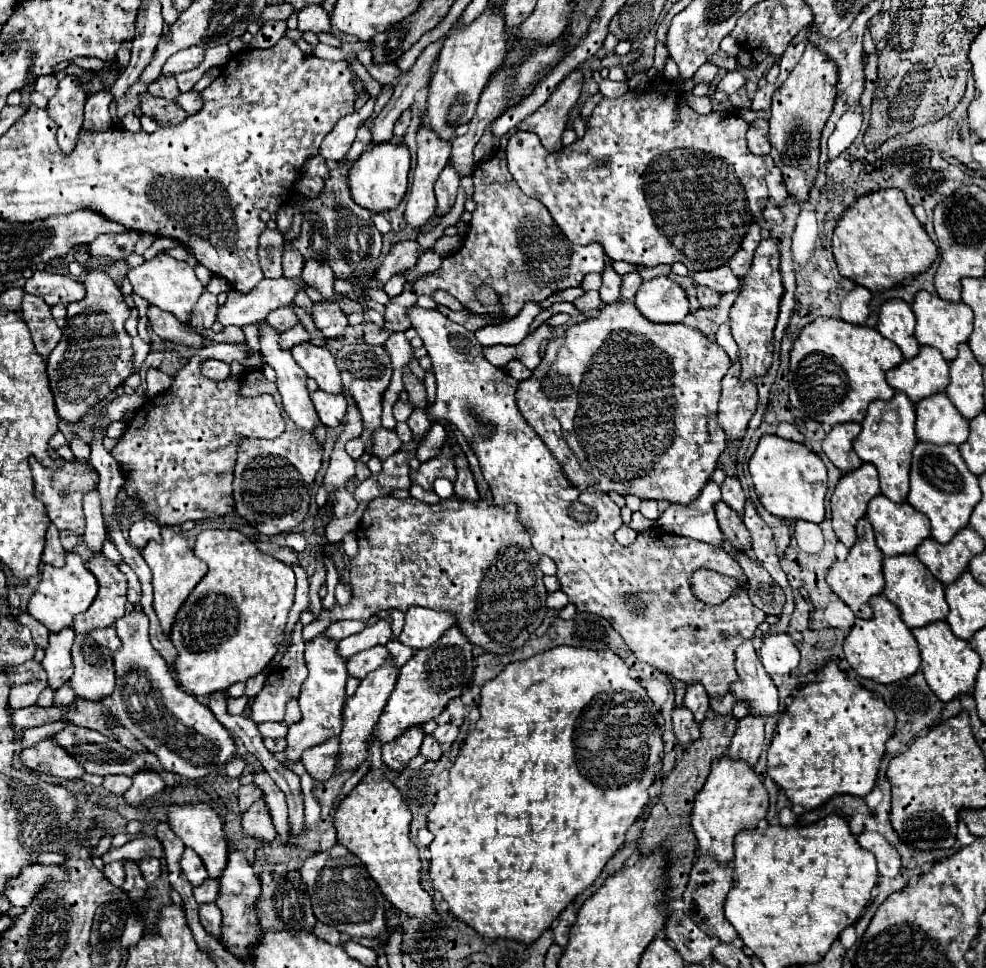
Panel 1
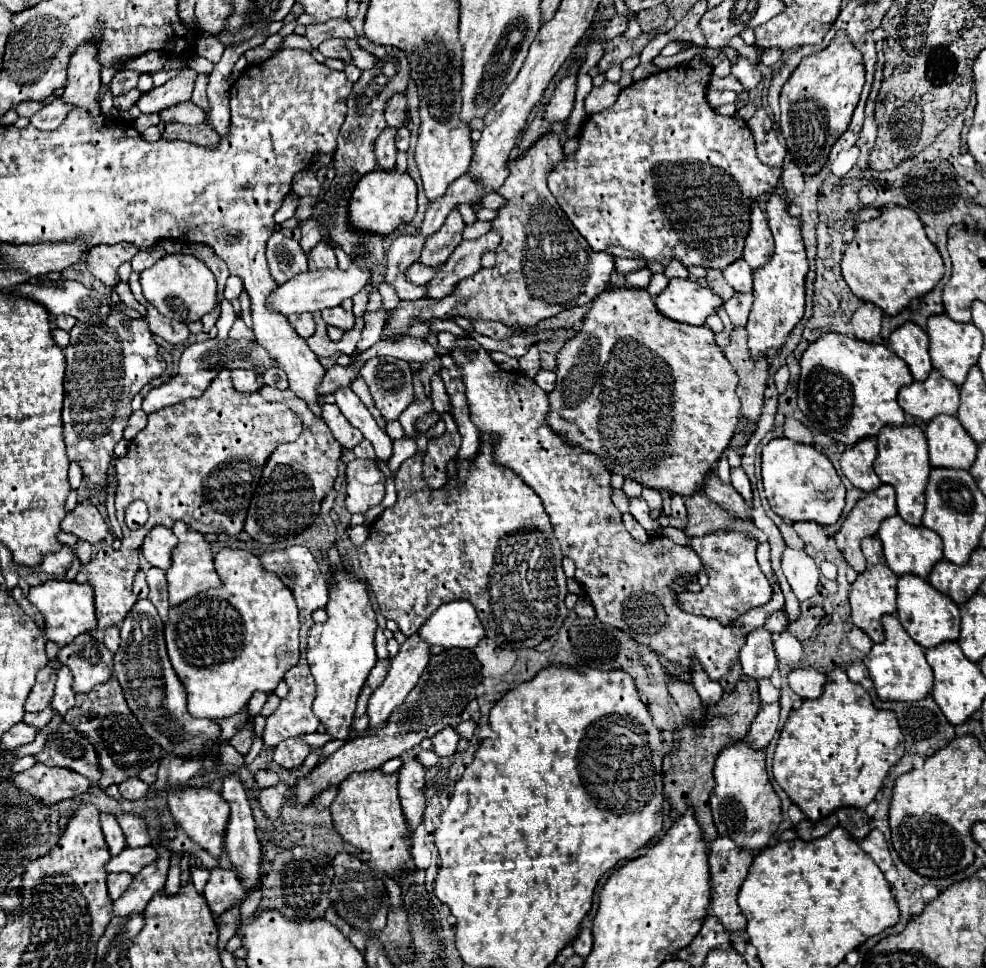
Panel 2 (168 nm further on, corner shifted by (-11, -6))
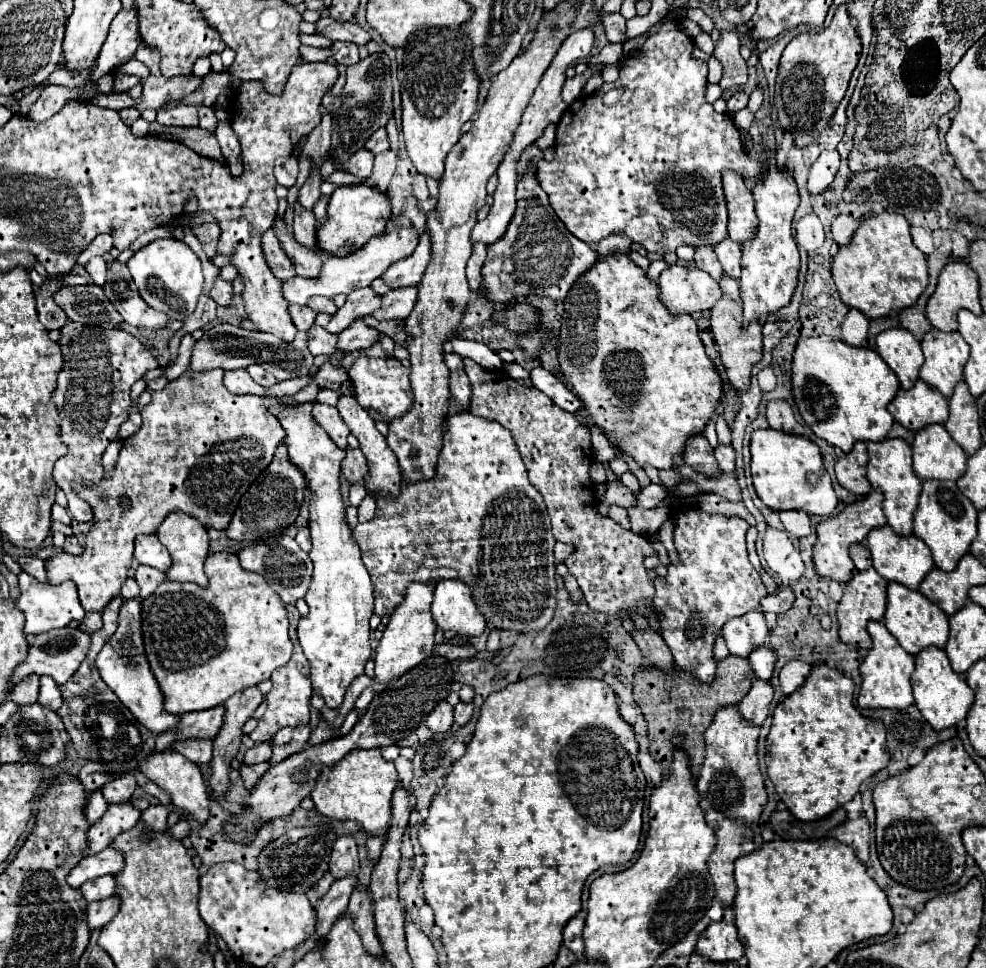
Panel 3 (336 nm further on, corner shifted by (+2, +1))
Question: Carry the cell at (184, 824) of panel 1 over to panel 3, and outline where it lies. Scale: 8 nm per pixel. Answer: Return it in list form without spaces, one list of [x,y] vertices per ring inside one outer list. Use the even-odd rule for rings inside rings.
[[[168,749],[166,753],[158,753],[154,751],[150,755],[150,761],[144,761],[140,765],[140,771],[150,779],[154,781],[160,789],[164,789],[170,797],[170,803],[182,811],[182,815],[190,815],[194,821],[198,821],[200,825],[206,823],[206,819],[210,817],[210,791],[208,791],[208,785],[204,783],[202,779],[202,773],[198,769],[196,763],[188,761],[186,757],[182,757],[178,751],[172,751]]]

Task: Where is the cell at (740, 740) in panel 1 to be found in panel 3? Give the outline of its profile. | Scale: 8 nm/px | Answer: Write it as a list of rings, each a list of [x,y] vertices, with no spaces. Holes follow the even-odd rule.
[[[756,679],[750,687],[750,691],[746,693],[746,697],[738,703],[738,711],[740,715],[752,723],[752,725],[762,725],[766,721],[768,715],[768,705],[772,701],[772,687],[768,681]]]

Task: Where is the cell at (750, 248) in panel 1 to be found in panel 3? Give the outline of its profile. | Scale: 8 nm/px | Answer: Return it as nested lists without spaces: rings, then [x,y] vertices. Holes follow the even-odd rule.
[[[734,171],[722,175],[724,195],[728,201],[728,237],[742,245],[750,241],[758,231],[758,219],[754,213],[754,199],[752,193],[746,189],[744,179],[738,177]]]

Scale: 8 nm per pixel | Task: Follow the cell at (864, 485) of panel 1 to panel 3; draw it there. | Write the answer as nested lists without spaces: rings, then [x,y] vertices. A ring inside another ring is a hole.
[[[872,489],[864,499],[858,499],[854,503],[846,505],[844,511],[836,519],[826,519],[826,521],[818,523],[818,527],[816,527],[818,541],[814,545],[816,571],[822,577],[830,577],[830,579],[836,579],[840,583],[850,581],[850,577],[854,575],[854,563],[848,555],[848,547],[852,543],[864,541],[870,529],[880,527],[884,523],[886,523],[886,517],[884,517],[884,511],[882,511],[882,493],[880,493],[880,489]]]

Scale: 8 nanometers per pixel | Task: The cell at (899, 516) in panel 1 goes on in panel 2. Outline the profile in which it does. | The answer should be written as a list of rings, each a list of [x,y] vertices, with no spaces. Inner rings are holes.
[[[891,516],[887,520],[883,520],[881,528],[879,528],[879,538],[883,542],[883,550],[885,550],[885,560],[889,564],[889,568],[897,574],[915,574],[915,576],[929,576],[931,568],[943,558],[943,550],[941,550],[941,540],[937,536],[937,532],[927,530],[923,526],[911,526],[907,522],[903,522],[901,516]]]

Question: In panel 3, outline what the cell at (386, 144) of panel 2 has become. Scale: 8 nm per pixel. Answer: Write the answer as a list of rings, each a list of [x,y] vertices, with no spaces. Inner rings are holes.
[[[360,149],[358,153],[354,153],[350,157],[350,161],[344,165],[348,173],[356,175],[356,177],[370,177],[372,167],[374,167],[374,153],[368,149]]]

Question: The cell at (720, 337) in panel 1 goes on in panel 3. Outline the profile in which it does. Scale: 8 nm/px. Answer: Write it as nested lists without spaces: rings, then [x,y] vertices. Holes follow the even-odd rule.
[[[722,277],[722,281],[720,281],[720,289],[722,289],[722,295],[724,297],[728,297],[728,299],[732,299],[732,301],[738,301],[738,297],[740,297],[740,289],[738,289],[738,283],[734,281],[734,279],[730,279],[730,277]]]

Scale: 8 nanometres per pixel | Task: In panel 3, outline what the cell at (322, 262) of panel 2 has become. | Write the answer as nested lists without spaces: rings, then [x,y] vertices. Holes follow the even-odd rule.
[[[300,205],[294,207],[294,237],[300,245],[314,249],[316,253],[320,251],[318,247],[318,239],[316,239],[316,219],[312,211],[302,209]]]

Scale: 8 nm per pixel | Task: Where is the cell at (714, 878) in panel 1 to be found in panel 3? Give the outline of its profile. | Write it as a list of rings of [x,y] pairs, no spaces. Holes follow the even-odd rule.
[[[714,813],[720,823],[714,827],[716,831],[716,847],[708,859],[708,871],[712,875],[716,895],[726,907],[734,905],[736,885],[734,885],[734,861],[742,855],[752,853],[754,847],[754,833],[748,825],[732,823],[724,819],[720,813]]]

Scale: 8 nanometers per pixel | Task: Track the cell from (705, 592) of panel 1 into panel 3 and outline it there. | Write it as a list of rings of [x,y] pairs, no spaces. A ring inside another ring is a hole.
[[[696,509],[676,513],[672,519],[680,563],[670,563],[668,575],[654,579],[654,607],[660,613],[662,637],[678,669],[702,683],[710,683],[716,673],[716,663],[712,659],[716,633],[728,619],[756,609],[760,599],[768,593],[760,575],[748,561],[746,521],[726,515],[708,515]]]

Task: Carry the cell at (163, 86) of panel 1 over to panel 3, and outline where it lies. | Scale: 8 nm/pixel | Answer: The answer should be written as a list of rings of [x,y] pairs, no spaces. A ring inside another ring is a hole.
[[[176,105],[176,107],[166,107],[166,109],[158,109],[156,121],[160,125],[178,125],[178,127],[194,127],[198,125],[198,111],[194,109],[194,105]]]

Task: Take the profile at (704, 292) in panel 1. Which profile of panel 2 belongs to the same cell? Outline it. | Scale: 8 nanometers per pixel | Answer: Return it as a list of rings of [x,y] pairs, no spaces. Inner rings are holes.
[[[709,270],[705,278],[707,278],[709,288],[711,288],[713,292],[717,292],[723,300],[729,300],[729,298],[735,294],[735,290],[727,284],[727,280],[723,280],[723,272],[721,272],[721,270]]]

